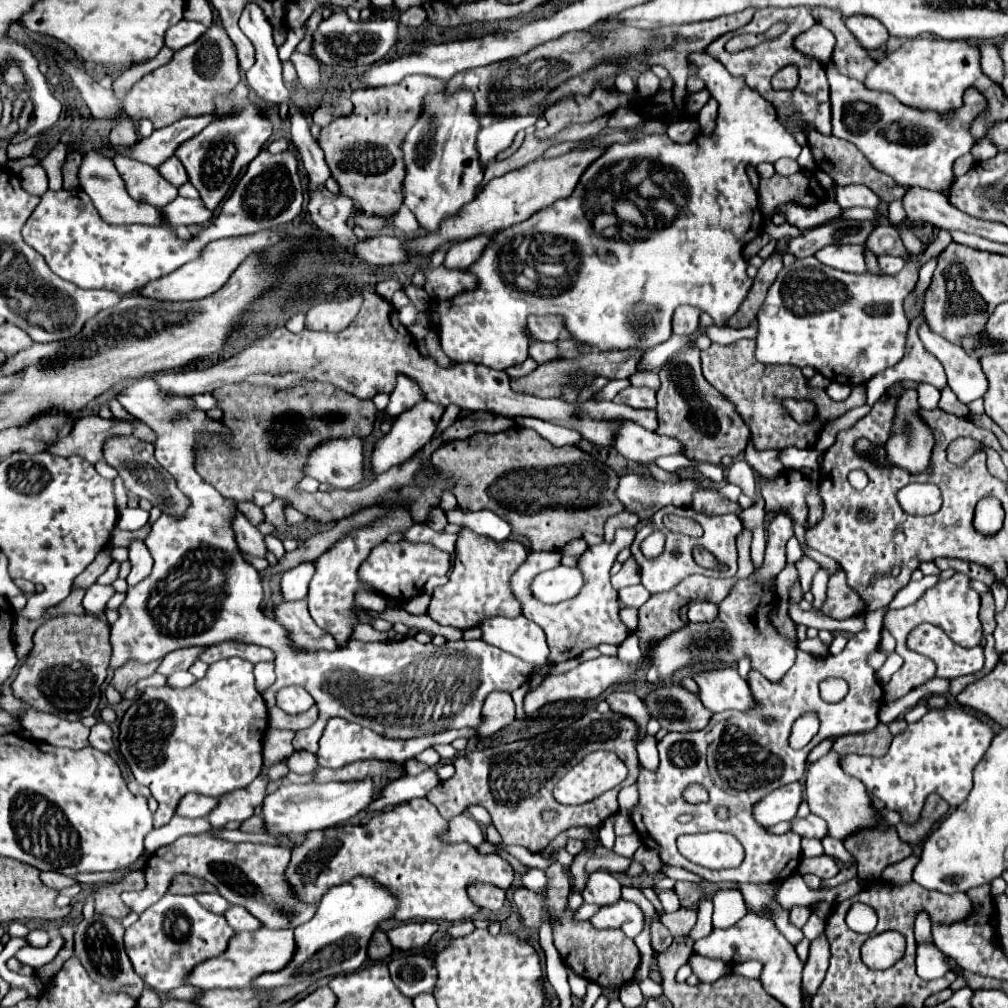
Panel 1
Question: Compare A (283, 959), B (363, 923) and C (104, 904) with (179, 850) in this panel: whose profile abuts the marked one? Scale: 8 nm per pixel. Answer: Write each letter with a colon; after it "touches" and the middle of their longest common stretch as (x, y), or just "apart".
A: touches (277, 929)
B: touches (308, 920)
C: touches (121, 900)

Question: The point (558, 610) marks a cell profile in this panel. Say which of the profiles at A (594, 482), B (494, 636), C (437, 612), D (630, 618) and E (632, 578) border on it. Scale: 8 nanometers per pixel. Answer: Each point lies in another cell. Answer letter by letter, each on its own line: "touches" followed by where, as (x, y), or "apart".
A: touches (546, 550)
B: touches (544, 636)
C: touches (510, 587)
D: touches (622, 621)
E: touches (612, 585)

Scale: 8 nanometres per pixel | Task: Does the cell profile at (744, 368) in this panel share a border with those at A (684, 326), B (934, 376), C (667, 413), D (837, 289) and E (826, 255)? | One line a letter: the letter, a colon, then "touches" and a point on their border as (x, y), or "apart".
A: apart
B: touches (865, 392)
C: touches (723, 396)
D: touches (774, 363)
E: apart

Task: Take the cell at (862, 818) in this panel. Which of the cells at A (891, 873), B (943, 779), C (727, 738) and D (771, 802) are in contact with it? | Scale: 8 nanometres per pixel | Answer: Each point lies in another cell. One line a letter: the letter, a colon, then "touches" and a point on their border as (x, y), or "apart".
A: apart
B: touches (854, 778)
C: touches (805, 772)
D: touches (803, 789)

